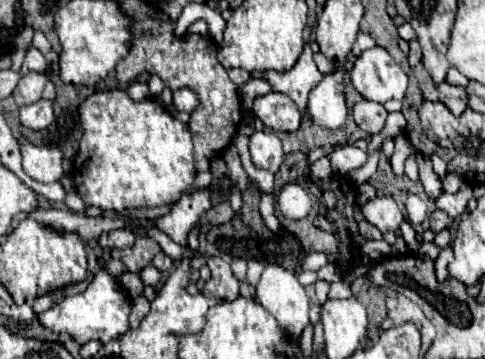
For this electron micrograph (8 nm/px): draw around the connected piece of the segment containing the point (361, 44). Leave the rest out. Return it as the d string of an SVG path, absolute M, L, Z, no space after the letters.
M359 32L359 34L357 34L357 40L355 40L353 48L351 48L351 52L353 52L353 56L359 56L365 48L373 48L373 46L375 46L375 40L373 40L371 36Z

